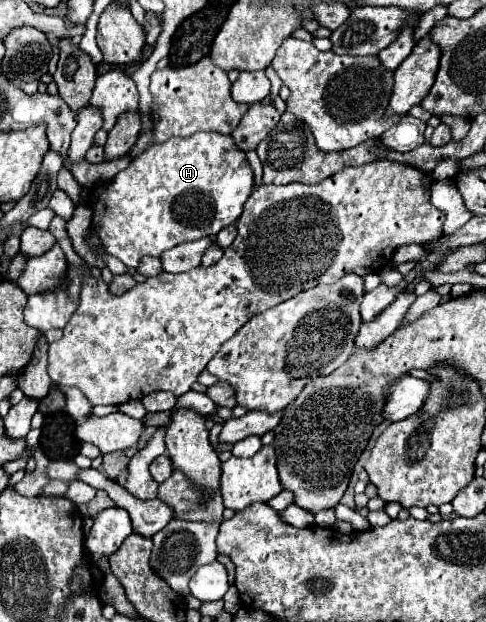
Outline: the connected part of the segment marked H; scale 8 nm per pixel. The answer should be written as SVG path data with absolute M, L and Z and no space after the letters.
M196 132L188 138L170 138L162 144L150 146L144 154L130 162L126 170L92 192L92 232L102 240L108 254L120 258L126 266L136 268L142 256L160 256L160 252L174 248L180 242L198 240L204 236L216 236L222 228L234 224L252 192L252 168L246 154L238 150L230 136L218 132Z

